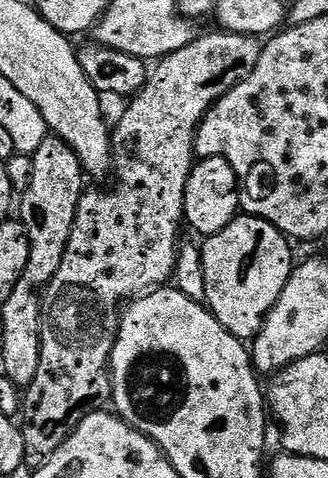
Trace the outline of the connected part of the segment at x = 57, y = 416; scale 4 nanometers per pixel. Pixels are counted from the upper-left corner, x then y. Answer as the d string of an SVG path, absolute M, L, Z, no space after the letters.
M201 33L193 42L186 44L186 48L178 48L178 52L167 54L155 63L156 70L154 66L148 75L148 82L129 101L132 103L128 111L111 131L114 174L120 177L120 183L113 190L88 188L80 195L76 222L68 236L68 248L62 256L58 272L46 287L46 309L40 327L42 356L38 360L38 374L22 394L25 451L42 449L51 440L52 433L83 402L91 398L109 397L112 349L122 317L120 301L163 287L173 277L178 249L176 237L184 222L184 193L194 165L196 131L221 96L233 90L242 78L248 77L258 64L262 49L261 39L257 35L219 33Z

